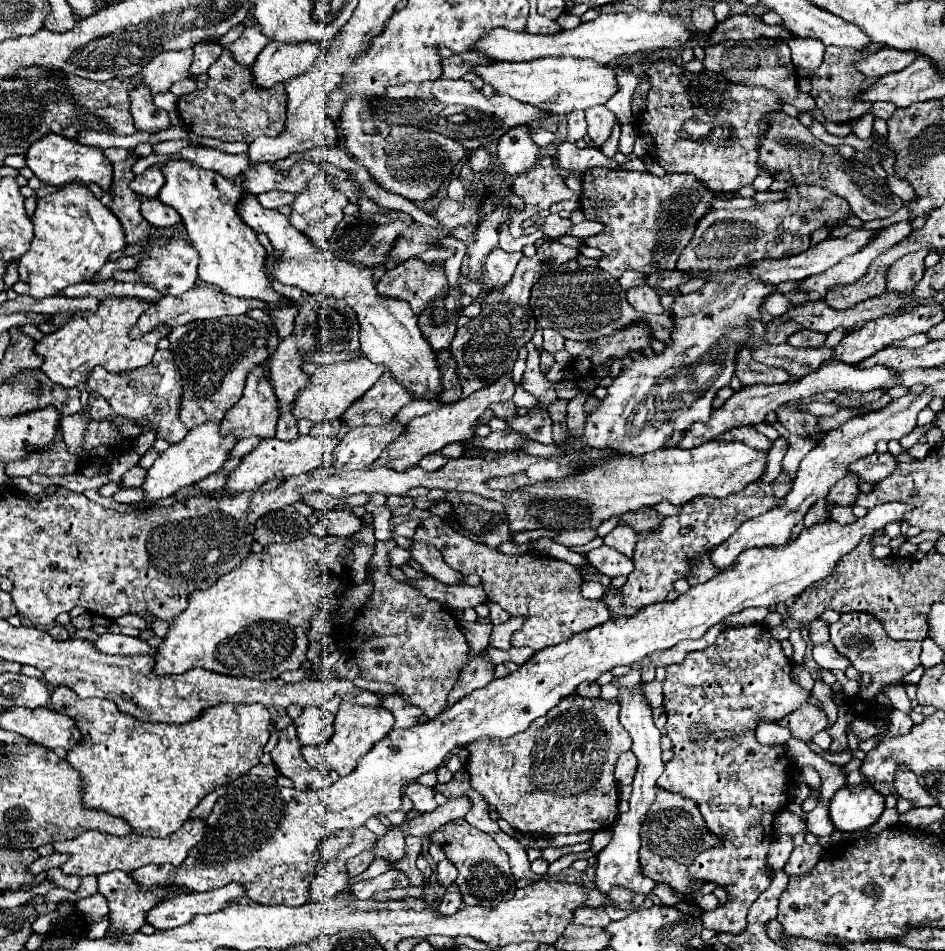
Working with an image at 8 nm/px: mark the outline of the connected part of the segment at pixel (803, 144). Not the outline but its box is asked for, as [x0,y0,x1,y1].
[759,112,903,220]

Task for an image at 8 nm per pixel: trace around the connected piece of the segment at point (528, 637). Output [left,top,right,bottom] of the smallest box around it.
[413,516,611,650]

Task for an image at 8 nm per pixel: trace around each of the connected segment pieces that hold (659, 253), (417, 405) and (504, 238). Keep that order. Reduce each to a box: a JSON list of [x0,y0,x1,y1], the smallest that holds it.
[[581,168,711,278],[395,400,443,422],[499,224,541,252]]

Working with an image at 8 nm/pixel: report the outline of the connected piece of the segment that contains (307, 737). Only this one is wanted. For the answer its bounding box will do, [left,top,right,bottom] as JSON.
[295,706,333,746]

